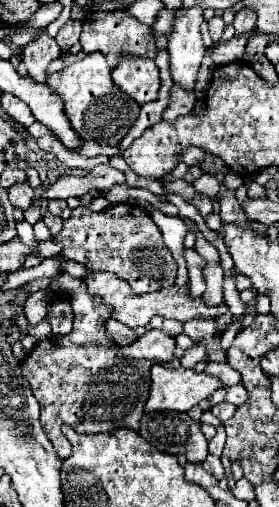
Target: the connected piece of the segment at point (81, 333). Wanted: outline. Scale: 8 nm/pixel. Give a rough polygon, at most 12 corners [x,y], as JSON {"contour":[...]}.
{"contour":[[61,273],[73,331],[21,369],[57,455],[61,433],[139,429],[151,365],[103,325],[113,308]]}

